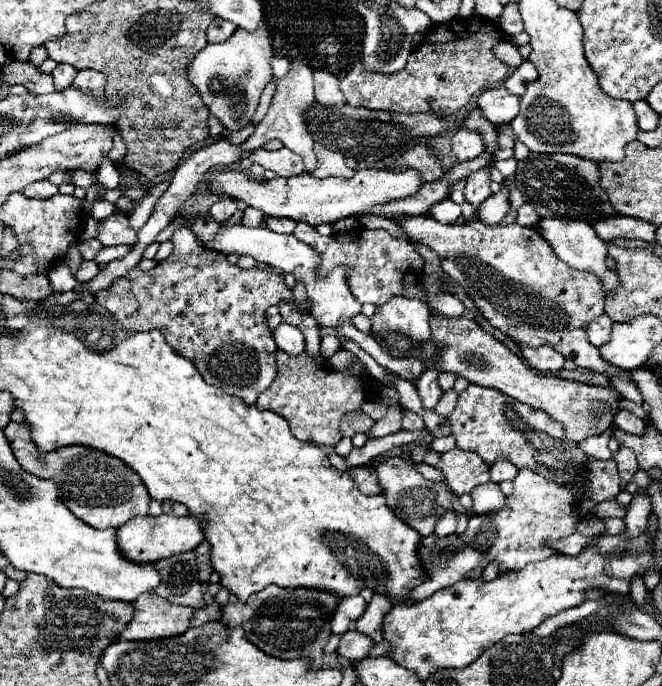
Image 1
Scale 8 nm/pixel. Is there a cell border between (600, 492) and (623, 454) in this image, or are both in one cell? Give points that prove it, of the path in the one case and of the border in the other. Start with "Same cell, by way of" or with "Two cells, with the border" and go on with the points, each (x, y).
Two cells, with the border (613, 458), (613, 461), (615, 461), (615, 463), (617, 464), (619, 477), (622, 481), (622, 490)

